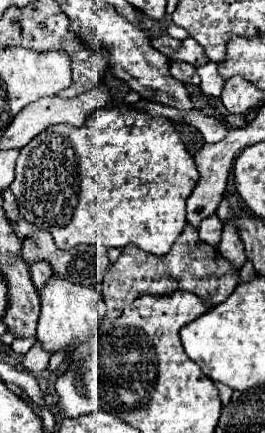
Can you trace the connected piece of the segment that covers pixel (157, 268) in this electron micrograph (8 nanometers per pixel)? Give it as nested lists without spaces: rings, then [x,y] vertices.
[[[186,224],[180,238],[172,244],[170,252],[166,256],[154,256],[150,252],[140,250],[138,246],[130,244],[122,248],[122,256],[110,266],[106,272],[106,278],[102,280],[102,294],[106,300],[106,318],[104,322],[114,322],[124,306],[134,302],[138,294],[154,292],[154,294],[172,294],[176,290],[192,292],[202,300],[208,300],[212,304],[224,302],[234,288],[240,284],[240,280],[232,280],[232,266],[210,246],[204,244],[198,238],[198,232]]]

